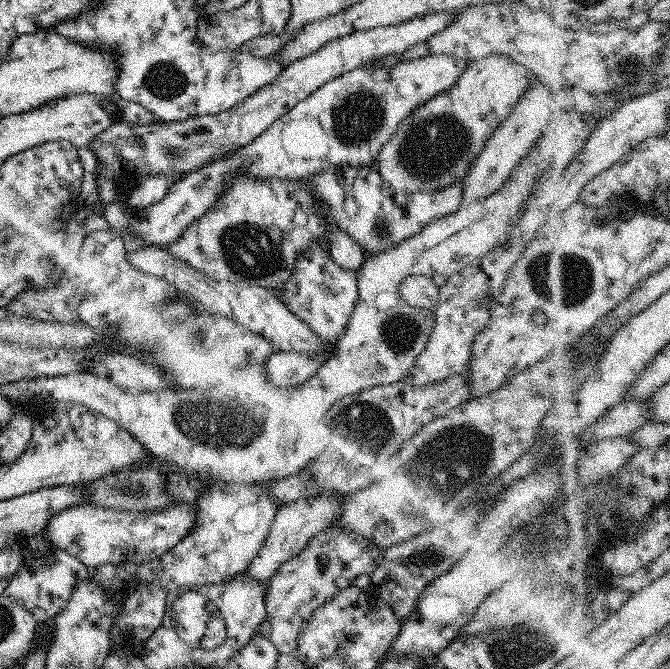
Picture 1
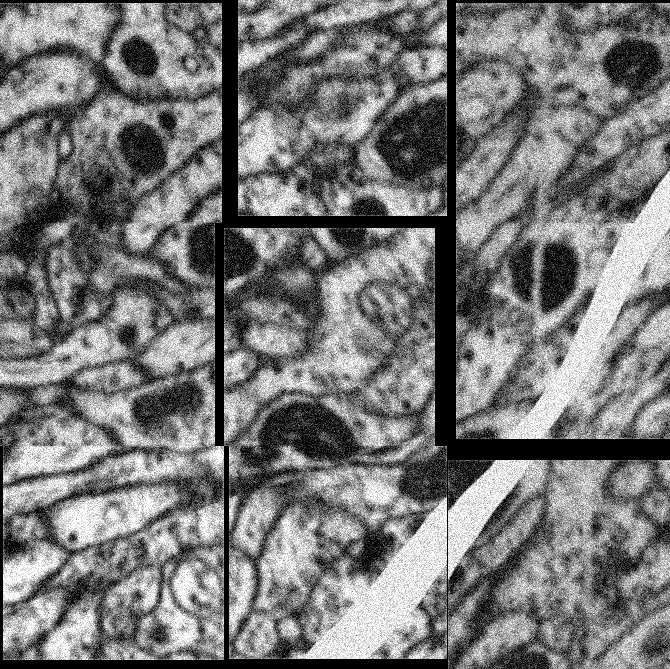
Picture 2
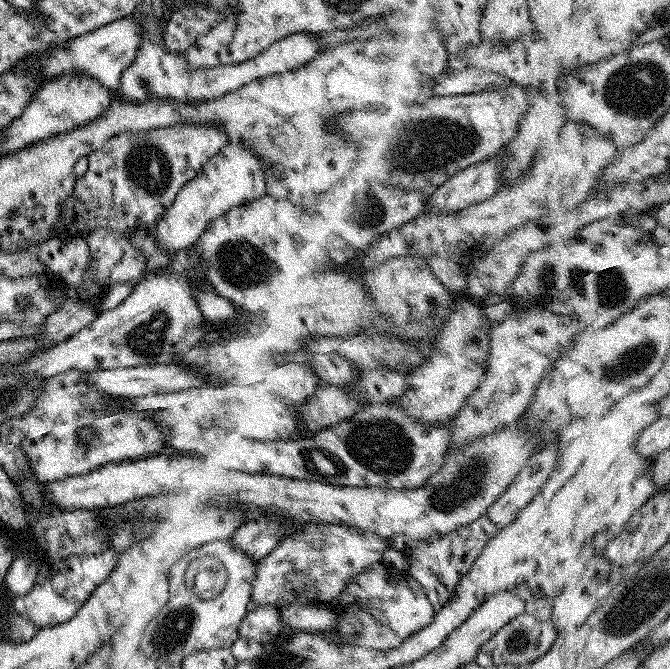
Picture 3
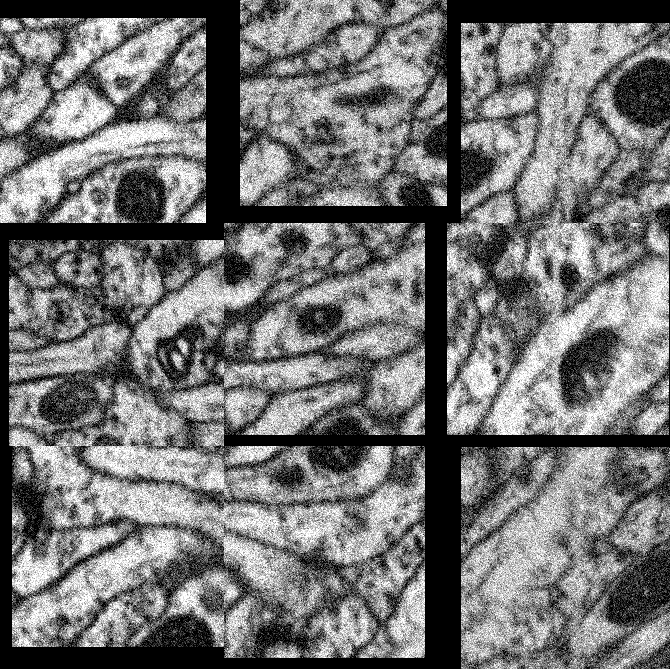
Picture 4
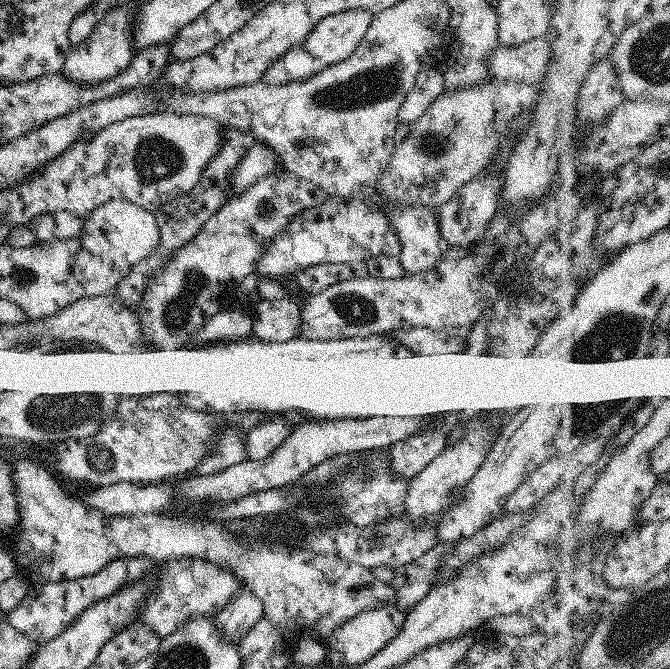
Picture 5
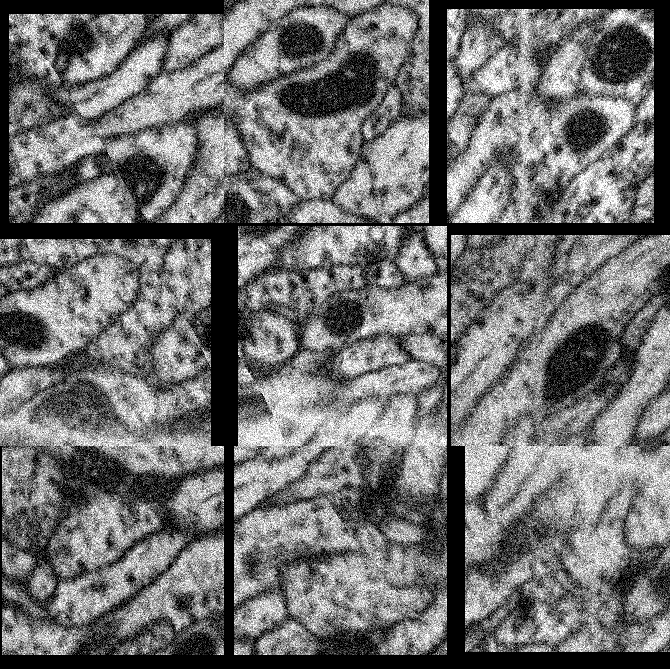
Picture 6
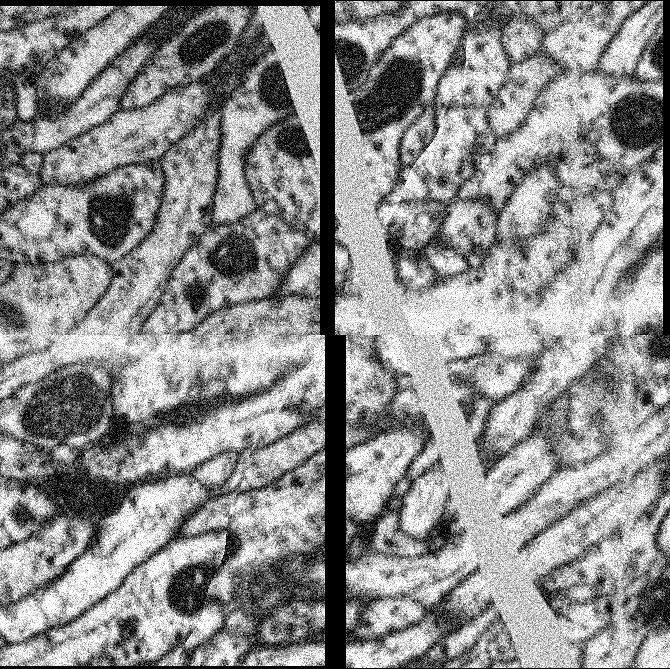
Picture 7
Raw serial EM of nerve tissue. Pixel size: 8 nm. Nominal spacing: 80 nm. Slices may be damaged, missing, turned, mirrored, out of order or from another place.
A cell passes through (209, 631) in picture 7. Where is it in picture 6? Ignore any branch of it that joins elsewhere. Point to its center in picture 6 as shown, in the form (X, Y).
(258, 615)

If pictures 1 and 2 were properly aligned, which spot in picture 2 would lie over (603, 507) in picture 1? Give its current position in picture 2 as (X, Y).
(612, 536)

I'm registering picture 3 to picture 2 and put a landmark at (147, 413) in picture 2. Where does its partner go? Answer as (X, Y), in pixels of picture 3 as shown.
(188, 410)

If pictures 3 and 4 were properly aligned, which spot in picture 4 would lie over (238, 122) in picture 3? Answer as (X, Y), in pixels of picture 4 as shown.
(285, 109)

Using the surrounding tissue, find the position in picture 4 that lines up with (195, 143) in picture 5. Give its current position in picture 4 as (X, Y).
(168, 187)

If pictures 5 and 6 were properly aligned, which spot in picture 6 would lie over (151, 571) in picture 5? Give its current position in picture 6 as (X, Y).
(170, 557)

